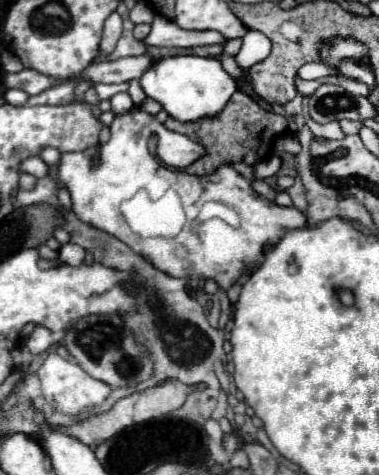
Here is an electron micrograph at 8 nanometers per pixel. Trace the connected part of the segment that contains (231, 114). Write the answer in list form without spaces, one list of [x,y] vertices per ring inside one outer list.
[[[236,90],[234,96],[230,98],[230,102],[226,104],[226,108],[222,112],[218,112],[218,116],[208,116],[196,122],[178,122],[168,118],[164,122],[164,126],[168,130],[186,134],[188,138],[196,140],[198,144],[202,144],[206,148],[206,156],[198,158],[196,164],[184,168],[184,172],[188,174],[212,174],[220,164],[232,164],[232,162],[246,162],[248,166],[256,164],[264,158],[270,156],[272,152],[272,142],[276,136],[280,136],[280,132],[288,130],[288,118],[280,116],[280,114],[272,114],[268,110],[264,110],[254,98],[250,98],[246,92]]]

